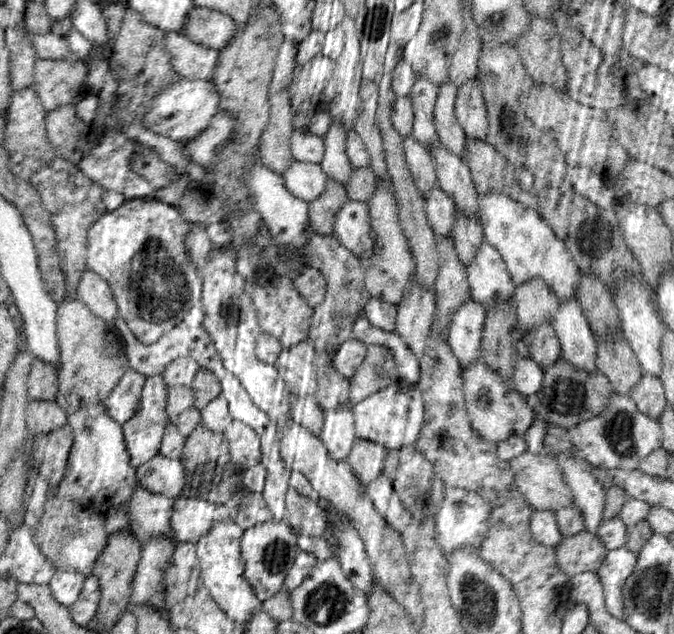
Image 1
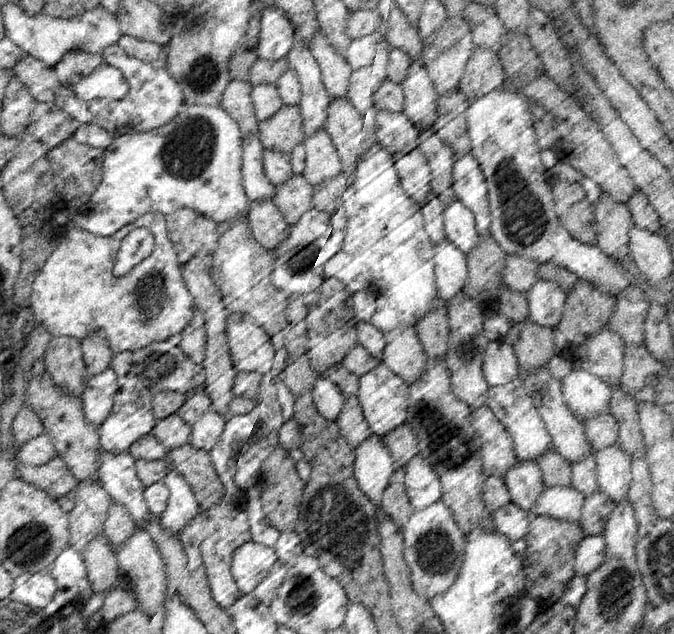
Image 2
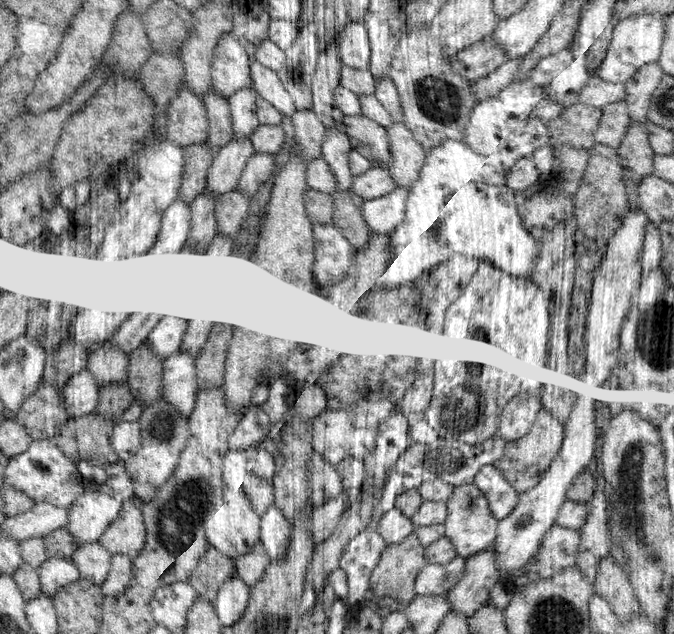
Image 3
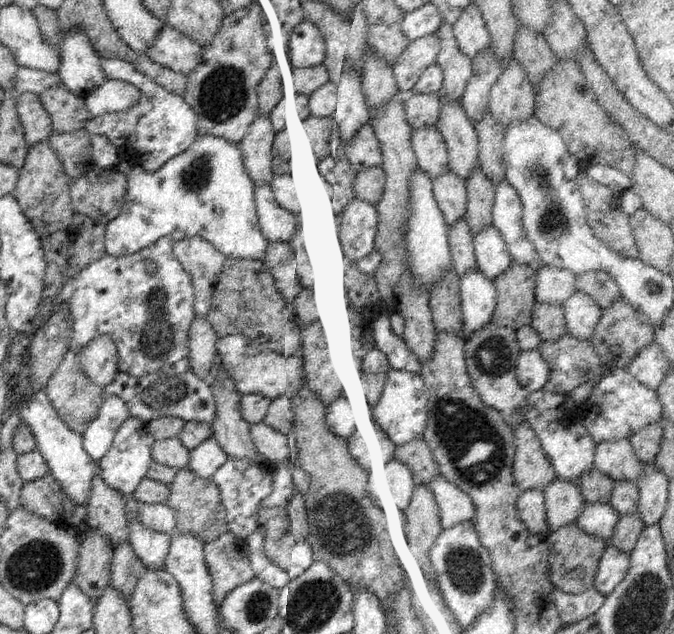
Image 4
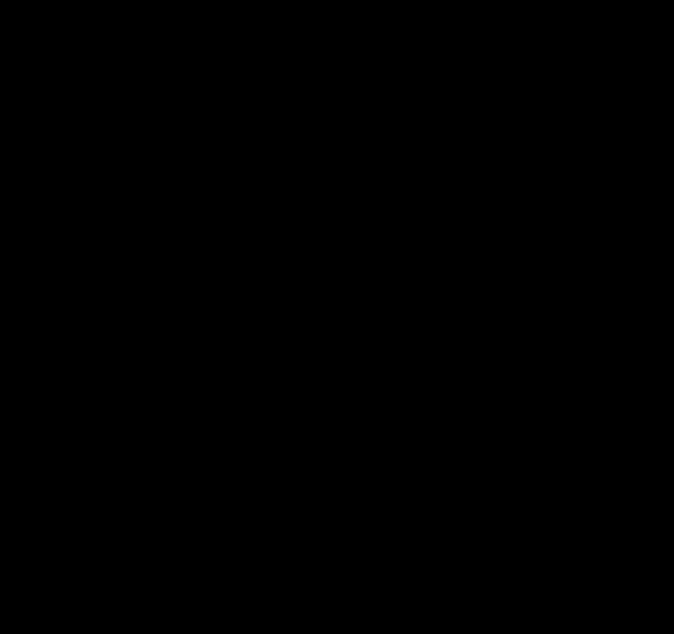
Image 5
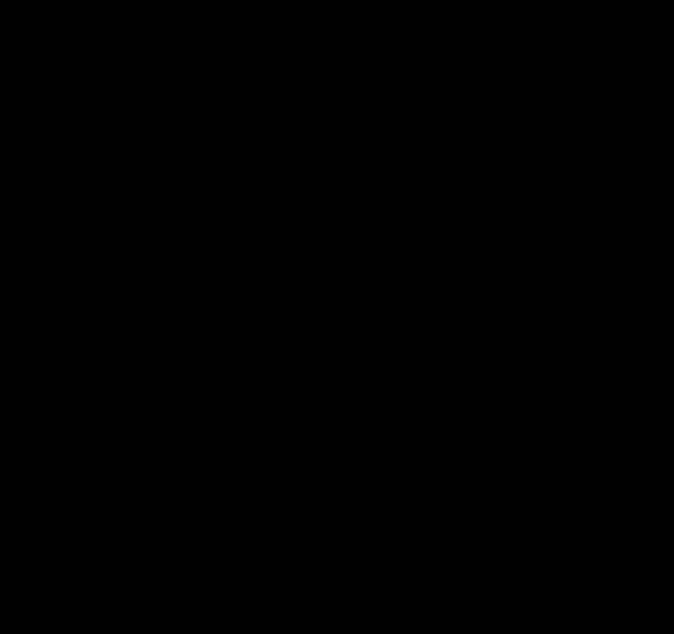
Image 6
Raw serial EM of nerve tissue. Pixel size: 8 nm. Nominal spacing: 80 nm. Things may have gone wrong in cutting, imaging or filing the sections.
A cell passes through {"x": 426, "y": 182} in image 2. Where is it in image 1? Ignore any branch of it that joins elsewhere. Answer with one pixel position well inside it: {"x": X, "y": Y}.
{"x": 442, "y": 211}

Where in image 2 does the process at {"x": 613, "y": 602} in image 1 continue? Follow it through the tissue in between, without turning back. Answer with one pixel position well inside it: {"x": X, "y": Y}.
{"x": 590, "y": 554}

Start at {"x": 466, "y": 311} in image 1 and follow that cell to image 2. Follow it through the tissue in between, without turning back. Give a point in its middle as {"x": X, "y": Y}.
{"x": 451, "y": 267}

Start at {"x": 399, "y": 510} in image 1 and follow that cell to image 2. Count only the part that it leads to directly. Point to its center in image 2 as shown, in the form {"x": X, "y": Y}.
{"x": 373, "y": 467}

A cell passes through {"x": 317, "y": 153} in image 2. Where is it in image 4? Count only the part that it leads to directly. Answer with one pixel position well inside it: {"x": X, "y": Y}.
{"x": 365, "y": 152}

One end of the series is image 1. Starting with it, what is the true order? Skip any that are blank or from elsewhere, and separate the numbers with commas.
1, 3, 4, 2

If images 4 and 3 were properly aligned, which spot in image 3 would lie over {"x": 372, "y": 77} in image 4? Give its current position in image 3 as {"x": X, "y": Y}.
{"x": 314, "y": 111}

